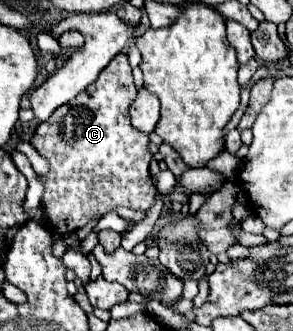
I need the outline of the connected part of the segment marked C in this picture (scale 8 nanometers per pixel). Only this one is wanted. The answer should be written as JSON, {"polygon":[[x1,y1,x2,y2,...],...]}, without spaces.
{"polygon":[[119,54,103,68,93,84,37,126,31,144,49,160,49,176,41,180,45,184,45,218,51,232,75,232,119,206,143,210,145,214,153,208,157,188,149,174,149,162,153,158,147,150,149,138,131,126,129,116,129,104,135,92,129,60,125,54]]}

